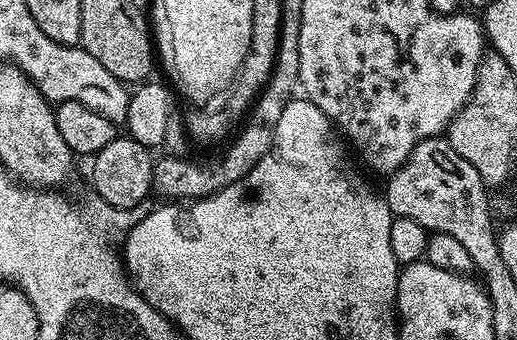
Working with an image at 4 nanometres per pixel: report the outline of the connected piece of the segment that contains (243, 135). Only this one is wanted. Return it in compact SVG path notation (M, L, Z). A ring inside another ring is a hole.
M257 107L250 115L249 122L243 125L239 132L224 148L224 156L212 158L209 162L200 162L188 158L174 156L160 158L155 161L153 168L153 184L151 191L159 194L162 200L197 200L211 196L232 183L242 181L242 178L255 167L263 156L274 145L275 128L280 122L282 112L263 112Z

